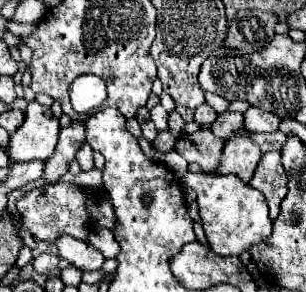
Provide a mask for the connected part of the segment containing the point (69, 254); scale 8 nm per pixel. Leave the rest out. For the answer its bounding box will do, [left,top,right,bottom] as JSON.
[55,237,105,271]

